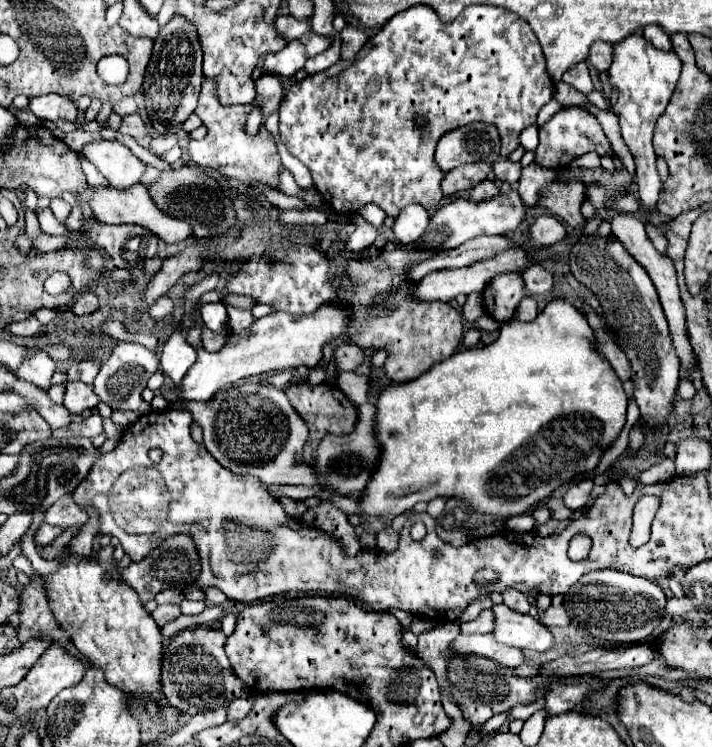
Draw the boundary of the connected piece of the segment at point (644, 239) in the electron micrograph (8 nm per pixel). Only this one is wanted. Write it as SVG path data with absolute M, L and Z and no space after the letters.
M614 214L612 218L612 234L626 246L626 250L646 268L646 272L650 274L658 294L660 294L660 302L662 302L662 308L664 308L664 314L668 318L668 324L670 324L670 336L672 336L672 342L674 342L674 348L676 348L676 354L684 366L686 372L690 372L692 368L692 362L694 362L694 352L690 348L690 342L688 342L688 336L686 336L686 314L684 314L684 304L680 300L680 292L678 292L678 282L676 282L676 270L674 270L674 264L662 256L654 244L650 242L650 238L646 236L646 230L644 230L644 222L638 220L636 216L630 216L630 214Z

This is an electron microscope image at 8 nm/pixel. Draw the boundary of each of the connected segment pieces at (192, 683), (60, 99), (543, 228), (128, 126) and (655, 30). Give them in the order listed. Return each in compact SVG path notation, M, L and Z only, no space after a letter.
M204 626L194 630L186 628L170 640L162 656L162 692L168 706L180 712L198 714L216 708L216 700L230 700L232 694L234 698L248 696L248 688L234 676L232 666L224 654L224 640L226 634L222 630Z
M46 94L46 96L32 96L28 98L28 108L42 120L68 120L74 122L78 116L78 108L64 96Z
M540 216L528 232L526 244L530 246L550 246L560 242L566 236L566 228L554 216Z
M130 114L130 116L124 116L124 122L120 126L120 132L122 134L128 134L132 136L134 140L144 140L148 136L148 130L146 130L146 124L142 122L142 118L138 114Z
M650 24L650 26L646 26L644 28L644 32L642 32L642 36L654 46L654 48L658 48L658 50L672 50L672 44L670 44L670 36L666 34L666 32L662 32L662 28L658 28L656 24Z

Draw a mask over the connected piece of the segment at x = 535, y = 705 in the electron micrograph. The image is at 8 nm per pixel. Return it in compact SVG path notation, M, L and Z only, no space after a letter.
M535 701L530 704L520 704L518 706L515 706L512 708L512 710L509 711L509 720L527 720L530 718L534 712L542 709L544 707L544 702L543 701Z

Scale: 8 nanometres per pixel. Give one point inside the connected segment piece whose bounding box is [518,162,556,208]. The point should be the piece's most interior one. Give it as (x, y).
(533, 178)

